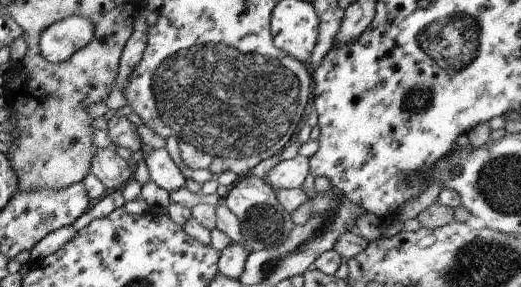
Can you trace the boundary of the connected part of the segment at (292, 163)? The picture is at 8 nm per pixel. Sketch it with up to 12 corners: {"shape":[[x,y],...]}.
{"shape":[[296,155],[266,172],[273,189],[300,188],[308,158]]}

